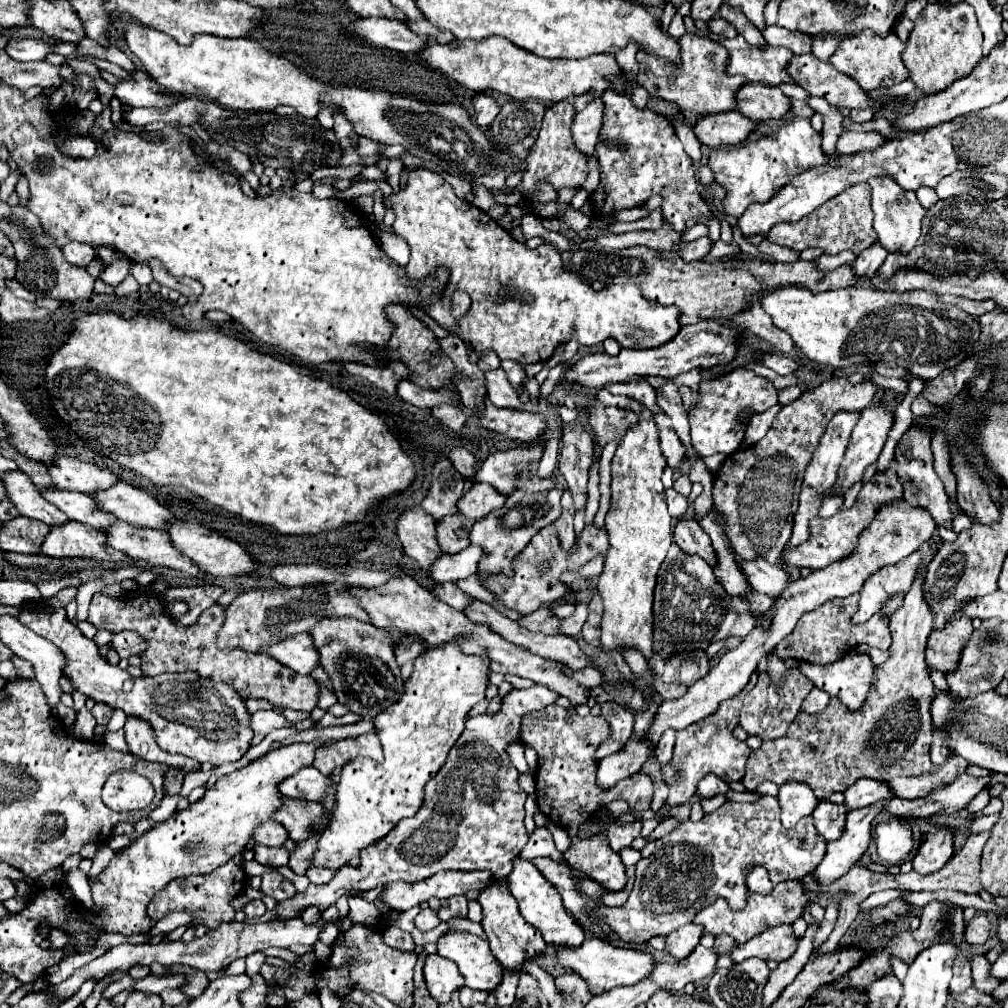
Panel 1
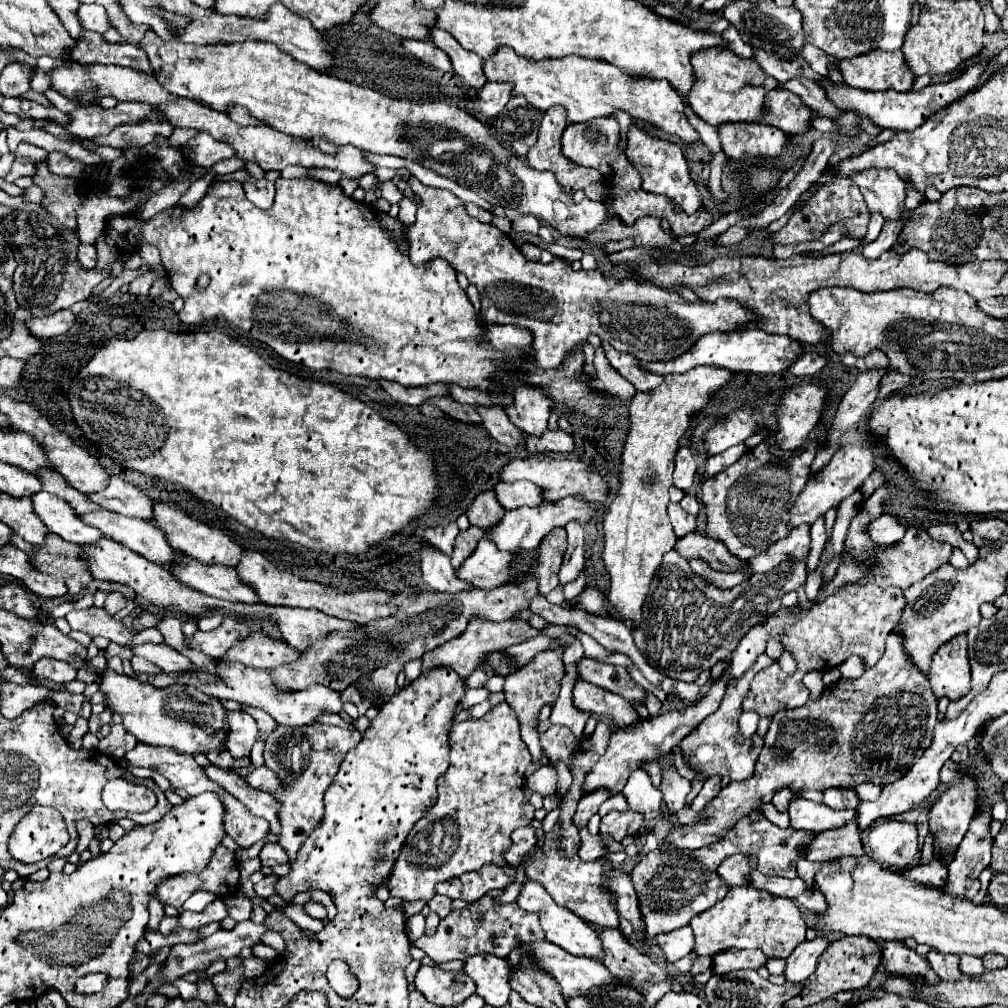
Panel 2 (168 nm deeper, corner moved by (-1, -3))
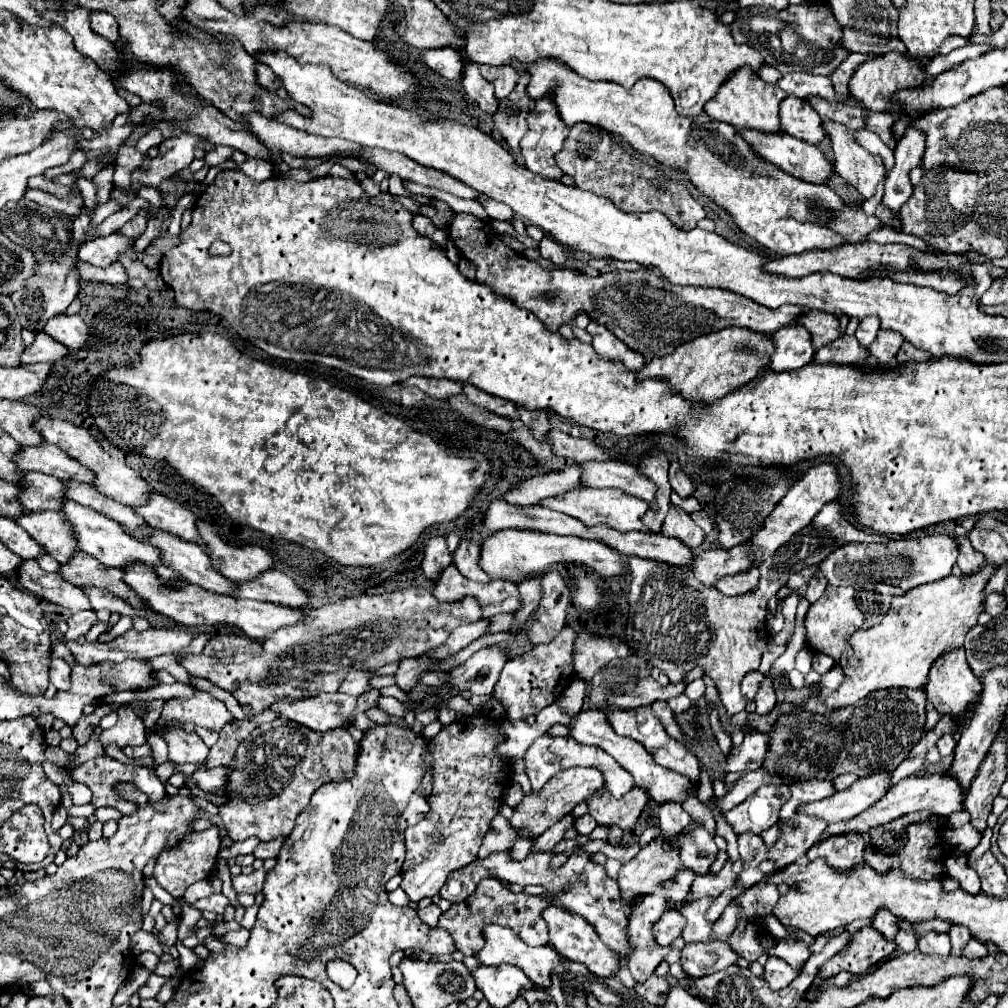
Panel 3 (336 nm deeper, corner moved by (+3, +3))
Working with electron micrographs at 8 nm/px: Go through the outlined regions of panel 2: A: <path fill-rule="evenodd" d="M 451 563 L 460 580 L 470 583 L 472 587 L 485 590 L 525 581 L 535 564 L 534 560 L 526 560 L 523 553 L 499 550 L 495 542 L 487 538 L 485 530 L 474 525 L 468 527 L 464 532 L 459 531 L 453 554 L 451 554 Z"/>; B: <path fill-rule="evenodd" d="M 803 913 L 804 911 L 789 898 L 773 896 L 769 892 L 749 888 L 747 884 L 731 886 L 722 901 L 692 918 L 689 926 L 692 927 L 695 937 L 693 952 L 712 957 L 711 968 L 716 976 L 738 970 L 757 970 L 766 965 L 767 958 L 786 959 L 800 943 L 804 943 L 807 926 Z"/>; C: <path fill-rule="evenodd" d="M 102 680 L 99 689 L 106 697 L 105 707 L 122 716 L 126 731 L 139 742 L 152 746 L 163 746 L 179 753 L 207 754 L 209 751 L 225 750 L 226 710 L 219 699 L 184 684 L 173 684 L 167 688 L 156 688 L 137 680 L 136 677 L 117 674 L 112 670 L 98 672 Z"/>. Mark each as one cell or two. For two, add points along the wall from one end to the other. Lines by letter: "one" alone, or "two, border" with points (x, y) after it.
A: two, border (484, 534), (477, 542), (474, 551), (455, 569)
B: two, border (710, 956), (727, 948), (758, 948), (767, 957)
C: one

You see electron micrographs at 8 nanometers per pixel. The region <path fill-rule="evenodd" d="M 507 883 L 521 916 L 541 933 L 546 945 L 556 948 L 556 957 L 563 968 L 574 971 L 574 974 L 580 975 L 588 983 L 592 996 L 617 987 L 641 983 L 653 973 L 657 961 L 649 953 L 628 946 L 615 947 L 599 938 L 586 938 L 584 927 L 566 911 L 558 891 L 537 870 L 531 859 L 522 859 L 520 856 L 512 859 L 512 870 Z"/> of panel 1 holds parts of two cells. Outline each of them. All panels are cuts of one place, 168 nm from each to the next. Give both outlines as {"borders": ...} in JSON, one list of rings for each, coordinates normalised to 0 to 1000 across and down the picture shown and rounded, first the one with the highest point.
{"borders":[[[[516,849],[508,852],[508,863],[503,870],[503,876],[505,885],[513,894],[517,909],[537,926],[542,938],[551,940],[572,940],[577,938],[581,932],[579,920],[562,904],[554,884],[533,863],[527,852],[518,852]]],[[[581,931],[572,940],[552,940],[554,953],[562,962],[569,963],[583,975],[585,986],[596,987],[612,979],[636,975],[648,965],[652,953],[644,945],[621,939],[610,939],[594,931]]]]}

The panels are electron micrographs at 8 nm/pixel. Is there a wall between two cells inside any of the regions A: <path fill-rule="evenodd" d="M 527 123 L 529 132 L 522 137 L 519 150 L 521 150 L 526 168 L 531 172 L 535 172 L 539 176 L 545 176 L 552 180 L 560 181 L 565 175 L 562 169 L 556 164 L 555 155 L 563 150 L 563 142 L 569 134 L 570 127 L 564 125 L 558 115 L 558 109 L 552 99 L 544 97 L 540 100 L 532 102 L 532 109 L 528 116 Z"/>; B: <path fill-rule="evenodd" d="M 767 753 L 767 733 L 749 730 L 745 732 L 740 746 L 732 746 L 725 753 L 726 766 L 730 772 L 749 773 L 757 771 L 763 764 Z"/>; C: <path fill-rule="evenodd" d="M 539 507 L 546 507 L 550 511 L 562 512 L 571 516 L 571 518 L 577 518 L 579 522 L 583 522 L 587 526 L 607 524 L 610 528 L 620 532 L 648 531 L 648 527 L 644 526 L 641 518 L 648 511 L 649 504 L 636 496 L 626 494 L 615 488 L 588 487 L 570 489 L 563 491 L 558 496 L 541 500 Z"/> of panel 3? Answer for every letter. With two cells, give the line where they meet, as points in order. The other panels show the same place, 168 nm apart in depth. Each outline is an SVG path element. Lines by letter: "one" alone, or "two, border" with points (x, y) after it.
A: one
B: one
C: one

